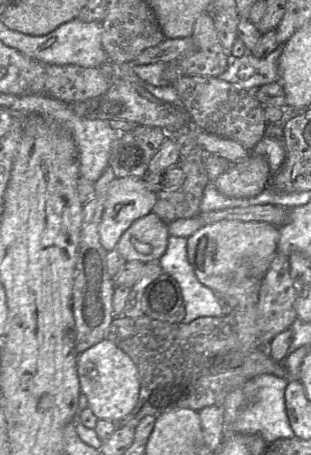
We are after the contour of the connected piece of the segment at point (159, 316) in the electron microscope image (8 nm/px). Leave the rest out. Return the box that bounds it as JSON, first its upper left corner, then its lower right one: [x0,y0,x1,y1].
[143,273,186,323]

